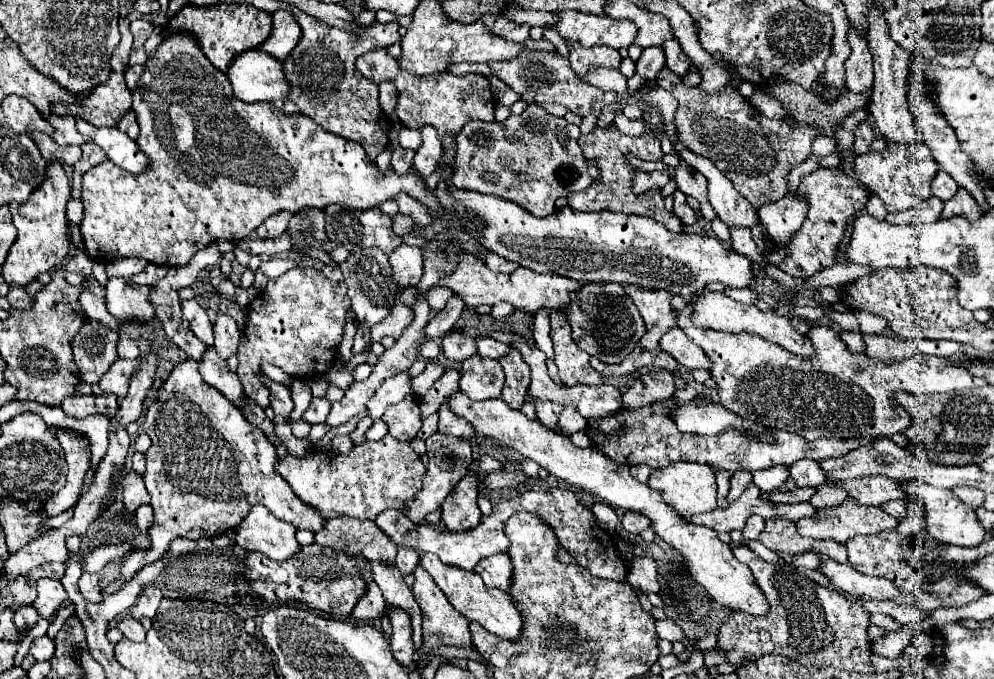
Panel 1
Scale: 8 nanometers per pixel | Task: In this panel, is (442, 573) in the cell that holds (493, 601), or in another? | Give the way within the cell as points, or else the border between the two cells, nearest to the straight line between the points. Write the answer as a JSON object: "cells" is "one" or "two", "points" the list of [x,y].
{"cells":"one","points":[[483,598],[451,574]]}

